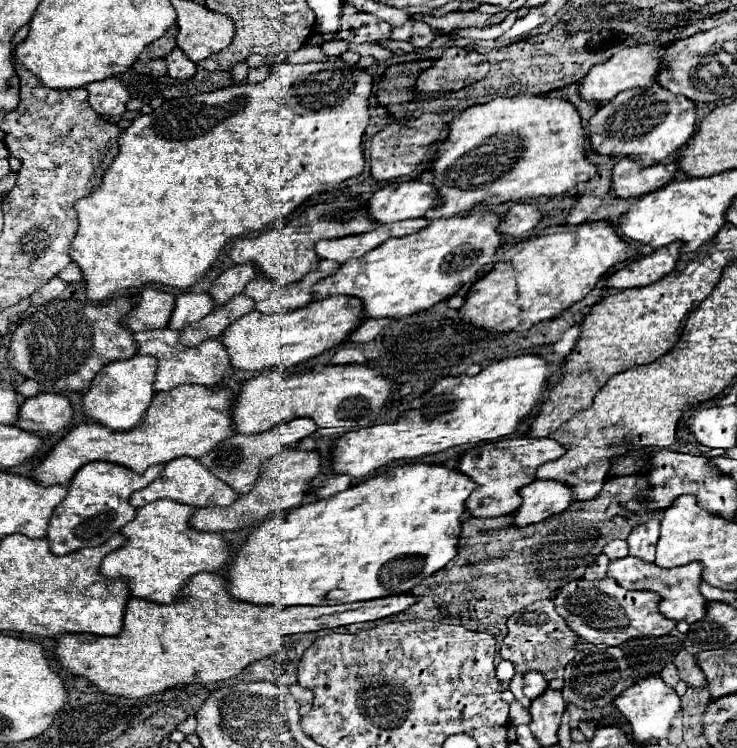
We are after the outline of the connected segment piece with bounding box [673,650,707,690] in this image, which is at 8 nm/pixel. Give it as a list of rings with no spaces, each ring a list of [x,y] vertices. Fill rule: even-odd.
[[[681,650],[677,656],[675,656],[675,662],[673,662],[679,670],[679,676],[681,680],[691,686],[691,688],[697,688],[701,690],[707,682],[703,678],[703,672],[699,672],[699,664],[695,664],[695,656],[689,654],[687,650]]]

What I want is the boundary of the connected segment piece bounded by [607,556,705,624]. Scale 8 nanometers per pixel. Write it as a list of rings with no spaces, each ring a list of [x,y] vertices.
[[[627,556],[621,560],[613,560],[609,564],[607,578],[613,578],[625,590],[651,590],[651,592],[659,594],[659,598],[661,598],[659,612],[663,616],[667,616],[675,622],[685,620],[685,622],[693,624],[693,622],[701,620],[703,612],[705,612],[705,598],[699,592],[699,584],[703,582],[701,568],[703,566],[699,562],[691,562],[691,564],[685,564],[679,568],[659,568],[657,564],[649,564],[649,562],[643,562],[639,558]]]

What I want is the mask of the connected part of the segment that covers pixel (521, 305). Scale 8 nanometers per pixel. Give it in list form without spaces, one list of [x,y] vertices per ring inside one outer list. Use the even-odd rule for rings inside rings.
[[[607,222],[549,226],[541,236],[521,240],[515,248],[505,250],[497,258],[493,270],[469,288],[461,318],[489,332],[529,330],[537,322],[551,320],[583,300],[611,266],[629,258],[635,258],[635,250],[623,242]]]

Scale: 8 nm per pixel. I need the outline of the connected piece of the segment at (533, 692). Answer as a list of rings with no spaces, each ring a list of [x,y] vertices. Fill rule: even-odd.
[[[539,672],[523,674],[523,692],[525,692],[527,698],[539,696],[545,688],[547,688],[547,682],[545,682],[543,674],[539,674]]]

